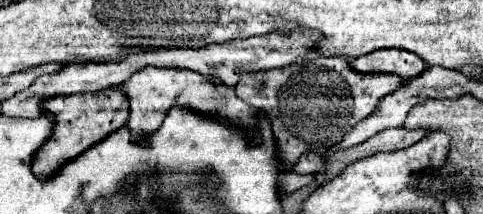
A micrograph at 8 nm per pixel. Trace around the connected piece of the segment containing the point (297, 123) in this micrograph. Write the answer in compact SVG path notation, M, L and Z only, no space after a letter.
M320 56L318 68L308 64L290 64L274 70L246 72L234 90L244 98L244 102L270 118L286 172L292 170L290 166L300 160L304 152L324 152L340 142L340 138L344 138L360 118L372 114L382 96L394 92L402 82L404 80L394 74L360 74L350 68L348 58Z

